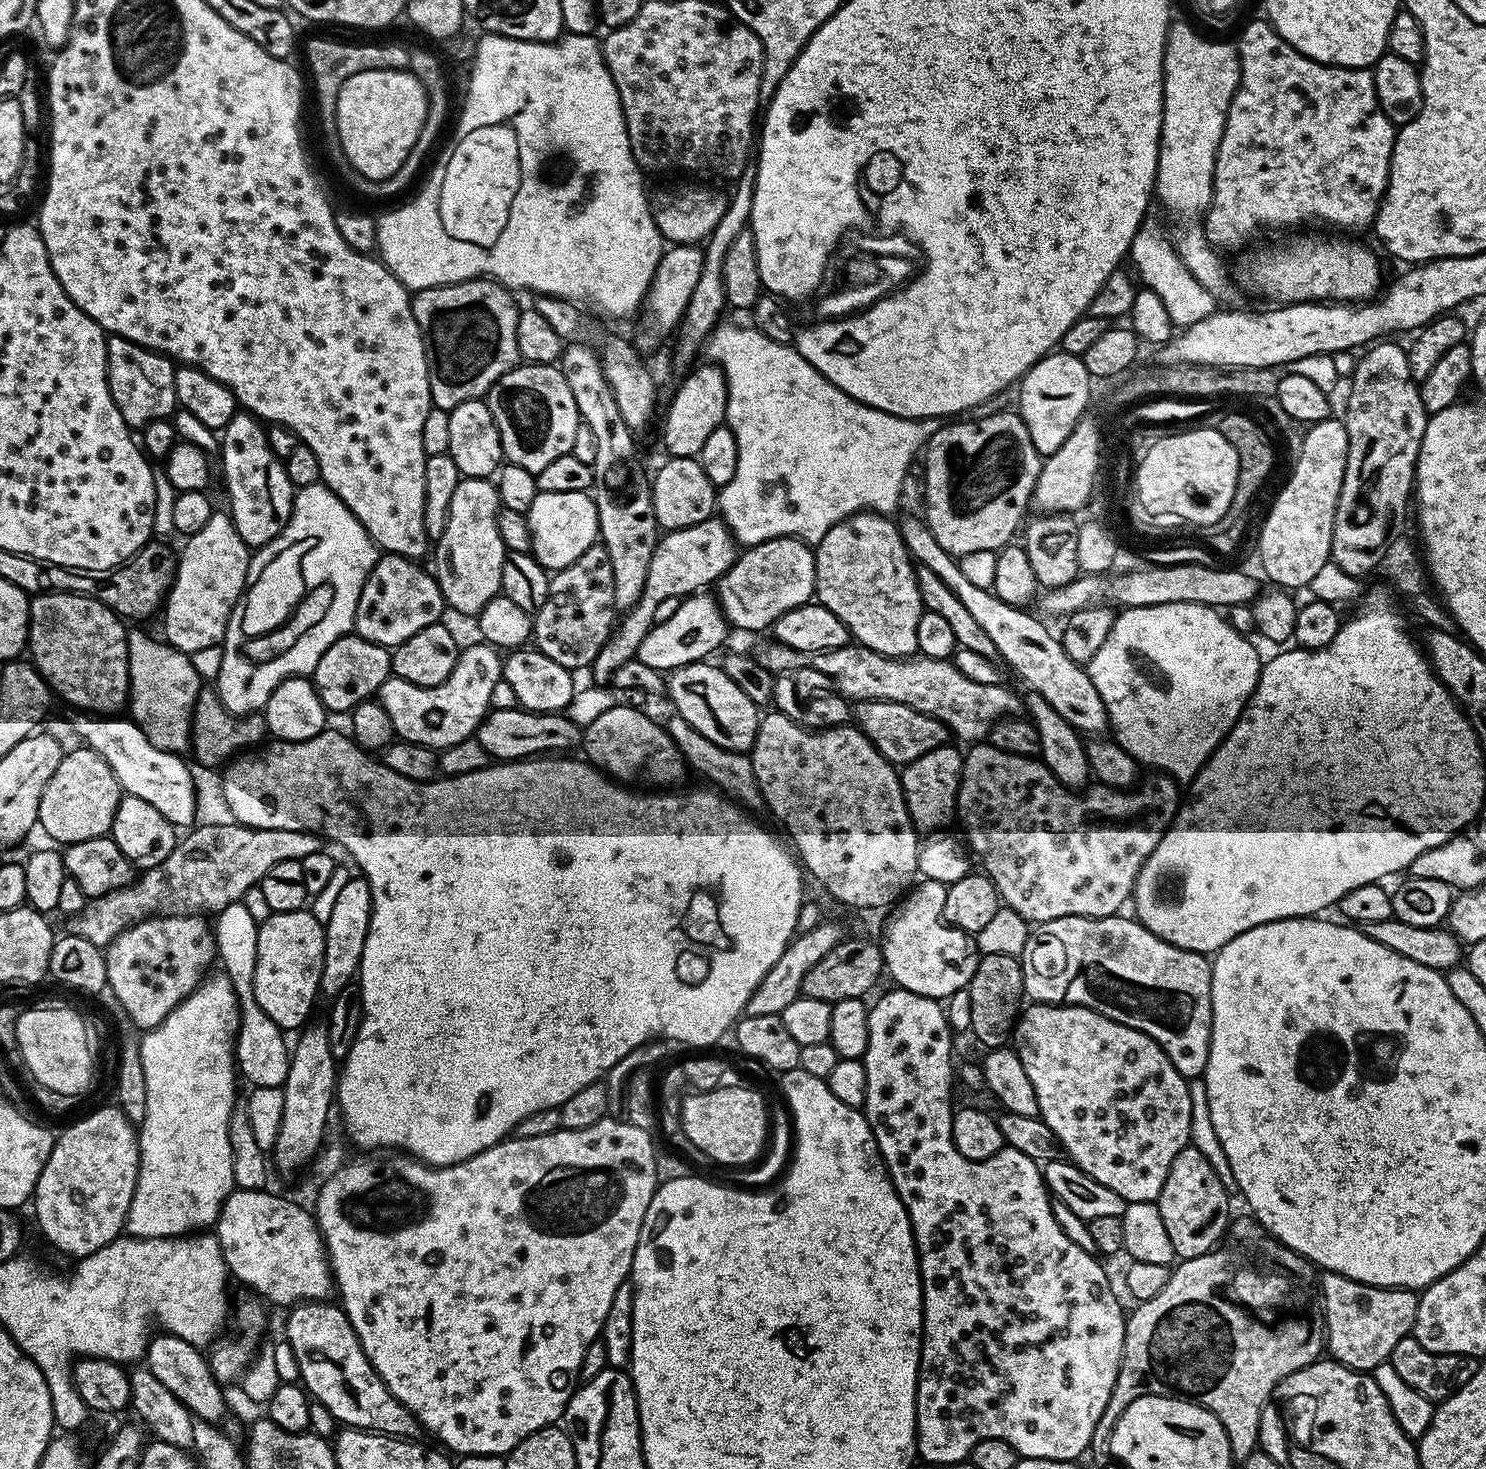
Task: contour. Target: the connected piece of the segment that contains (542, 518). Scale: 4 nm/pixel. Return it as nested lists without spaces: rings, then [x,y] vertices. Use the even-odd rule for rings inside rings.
[[[537,492],[534,506],[530,506],[526,519],[532,535],[531,555],[552,574],[562,571],[578,558],[582,558],[582,554],[586,554],[586,550],[590,550],[592,545],[597,543],[600,535],[598,510],[588,492],[574,494]]]

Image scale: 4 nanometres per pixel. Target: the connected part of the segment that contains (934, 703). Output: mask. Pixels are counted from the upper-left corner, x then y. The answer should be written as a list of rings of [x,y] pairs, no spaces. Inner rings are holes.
[[[855,642],[836,652],[815,657],[816,668],[832,676],[832,684],[839,695],[852,702],[885,700],[910,706],[927,716],[938,718],[953,733],[967,742],[980,742],[989,735],[994,724],[1021,711],[1022,700],[1003,683],[983,684],[966,678],[951,659],[935,660],[929,656],[907,658],[883,656]]]

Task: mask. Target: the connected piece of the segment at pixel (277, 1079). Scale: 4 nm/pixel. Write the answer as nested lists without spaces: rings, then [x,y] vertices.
[[[236,901],[217,913],[213,923],[213,936],[216,940],[216,953],[222,962],[223,973],[234,986],[236,1000],[240,1008],[239,1030],[234,1041],[234,1060],[237,1071],[255,1088],[283,1087],[286,1074],[289,1073],[291,1060],[290,1048],[283,1029],[258,1006],[254,994],[253,982],[257,966],[257,930],[259,923],[251,917],[250,910],[243,901]]]

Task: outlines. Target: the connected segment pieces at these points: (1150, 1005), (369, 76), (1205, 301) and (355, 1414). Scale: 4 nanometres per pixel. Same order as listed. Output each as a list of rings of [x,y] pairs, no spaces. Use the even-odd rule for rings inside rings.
[[[1117,914],[1114,916],[1067,916],[1066,918],[1054,918],[1045,924],[1035,925],[1029,931],[1028,941],[1024,947],[1022,965],[1024,971],[1024,996],[1029,1001],[1038,1004],[1077,1004],[1083,1008],[1094,1010],[1114,1022],[1122,1022],[1139,1032],[1145,1032],[1154,1042],[1158,1042],[1164,1048],[1165,1054],[1174,1062],[1174,1066],[1186,1078],[1203,1077],[1206,1070],[1206,1062],[1210,1054],[1210,1042],[1212,1041],[1212,960],[1205,953],[1182,950],[1170,942],[1155,936],[1146,926],[1142,926],[1139,920],[1131,915]]]
[[[362,70],[338,90],[336,126],[349,165],[365,180],[385,180],[400,169],[426,122],[428,93],[409,70]]]
[[[1149,211],[1139,224],[1134,240],[1131,242],[1128,258],[1130,262],[1132,260],[1142,280],[1140,282],[1161,299],[1162,304],[1166,307],[1166,314],[1170,316],[1173,327],[1187,328],[1193,325],[1194,322],[1201,321],[1202,318],[1206,318],[1210,313],[1217,311],[1218,302],[1190,274],[1190,270],[1186,268],[1185,263],[1182,262],[1176,252],[1176,248],[1173,247],[1170,241],[1163,217],[1161,216],[1160,218],[1155,212],[1157,211]]]
[[[301,1302],[289,1312],[292,1313],[284,1324],[284,1332],[288,1335],[292,1356],[300,1367],[299,1379],[319,1407],[321,1404],[334,1419],[341,1420],[339,1423],[349,1428],[363,1428],[366,1432],[401,1438],[417,1435],[415,1416],[390,1394],[366,1358],[354,1326],[350,1326],[348,1315],[339,1303]]]

